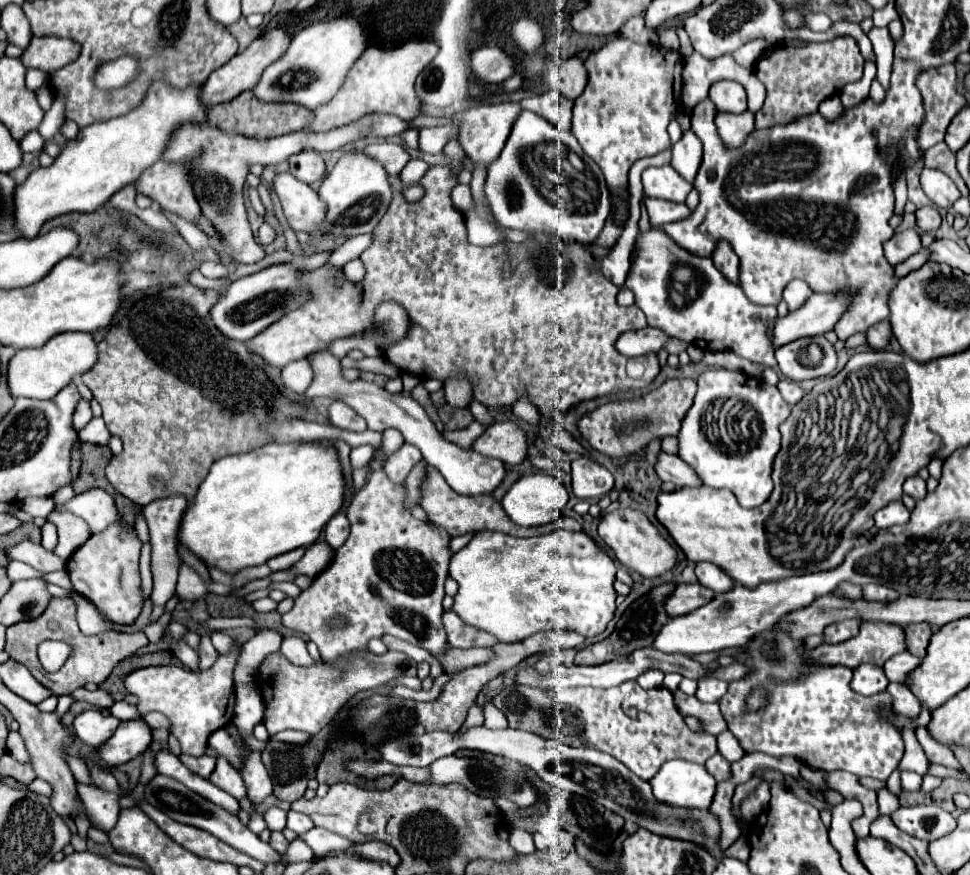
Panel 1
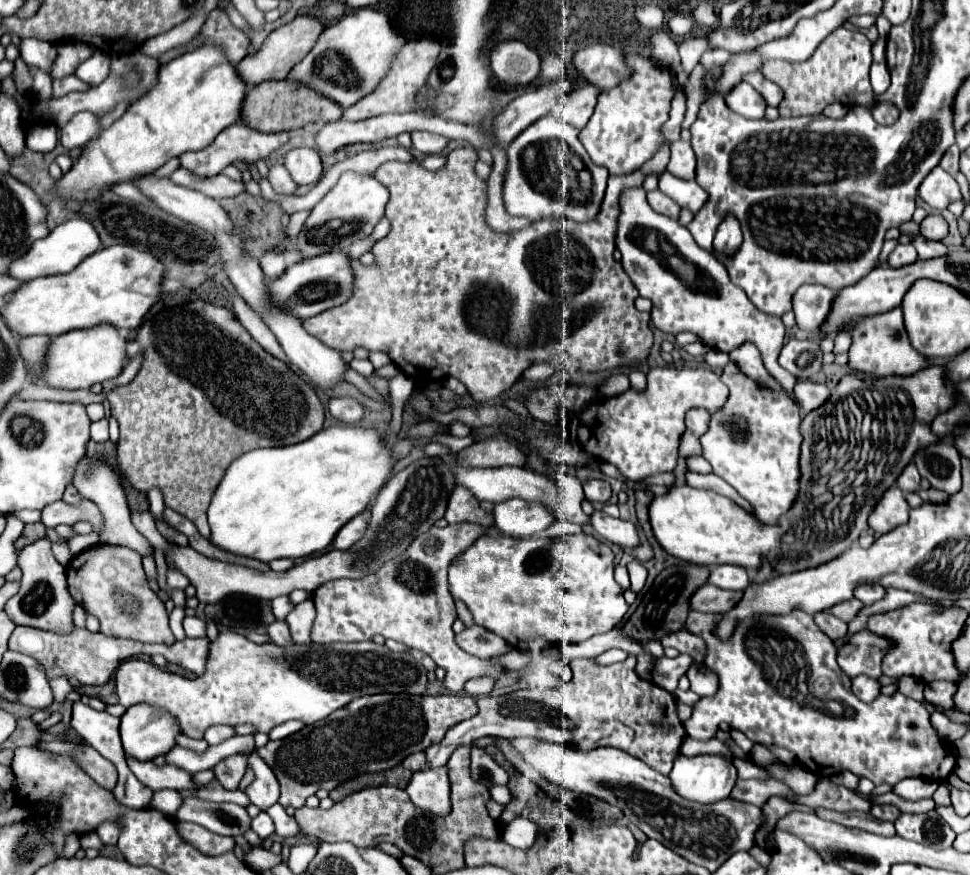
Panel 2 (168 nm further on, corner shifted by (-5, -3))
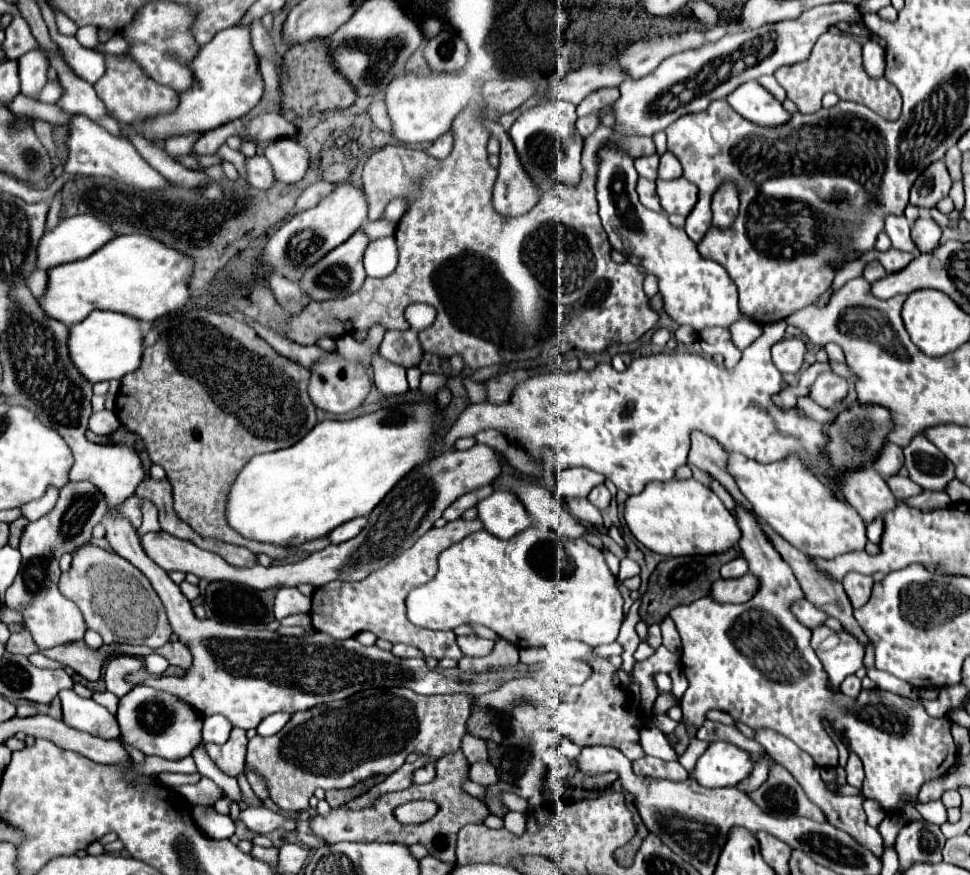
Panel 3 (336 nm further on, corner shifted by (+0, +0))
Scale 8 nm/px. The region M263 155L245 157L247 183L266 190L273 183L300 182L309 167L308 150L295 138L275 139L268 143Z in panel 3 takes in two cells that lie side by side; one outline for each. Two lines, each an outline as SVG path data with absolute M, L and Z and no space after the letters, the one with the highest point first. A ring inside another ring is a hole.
M295 138L275 139L267 146L264 158L268 159L277 181L296 183L304 178L309 167L309 154Z
M264 154L245 157L245 171L247 183L256 189L266 190L273 187L273 183L277 181L268 159L264 158Z

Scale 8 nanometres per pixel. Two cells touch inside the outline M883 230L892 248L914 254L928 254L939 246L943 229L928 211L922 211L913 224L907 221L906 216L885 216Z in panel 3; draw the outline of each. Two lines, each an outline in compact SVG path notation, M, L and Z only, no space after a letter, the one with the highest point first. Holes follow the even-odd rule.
M922 211L918 219L911 224L912 241L917 252L928 254L934 251L939 246L942 230L928 211Z
M891 214L885 216L883 230L889 237L892 248L918 254L912 241L911 224L907 221L906 216Z

